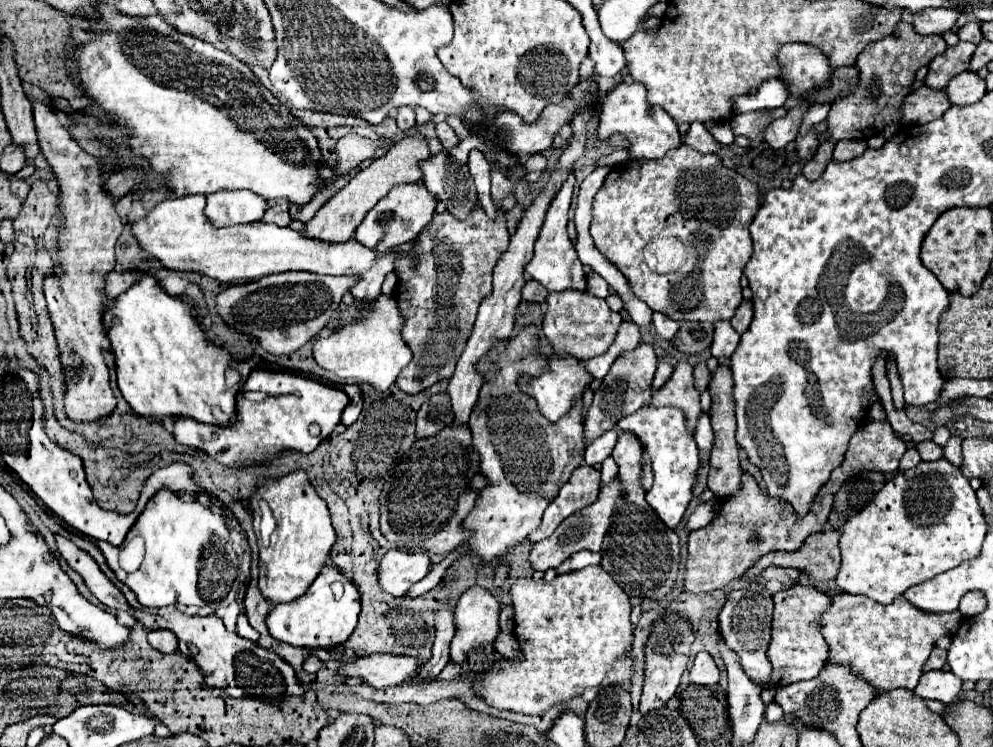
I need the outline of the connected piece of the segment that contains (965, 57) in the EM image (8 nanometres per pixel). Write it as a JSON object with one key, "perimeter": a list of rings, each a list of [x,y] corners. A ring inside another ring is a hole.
{"perimeter":[[[958,42],[956,46],[946,48],[944,54],[938,54],[930,62],[930,70],[924,78],[924,84],[930,88],[936,88],[936,90],[942,90],[952,76],[956,76],[968,68],[974,48],[976,48],[976,44],[972,44],[972,42]]]}

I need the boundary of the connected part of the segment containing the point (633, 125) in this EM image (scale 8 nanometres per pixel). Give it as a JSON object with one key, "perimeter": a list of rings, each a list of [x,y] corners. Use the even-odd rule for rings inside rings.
{"perimeter":[[[620,82],[610,92],[602,94],[598,136],[600,140],[606,140],[614,132],[620,132],[630,140],[632,158],[660,158],[668,150],[680,146],[680,132],[676,122],[662,108],[652,108],[646,102],[646,88],[640,82]]]}

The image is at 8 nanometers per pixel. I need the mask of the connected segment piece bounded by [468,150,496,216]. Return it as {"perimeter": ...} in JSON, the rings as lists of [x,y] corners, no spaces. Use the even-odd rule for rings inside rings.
{"perimeter":[[[472,150],[468,156],[468,168],[470,168],[470,174],[474,178],[480,204],[484,206],[488,216],[494,216],[496,208],[490,200],[490,164],[488,164],[486,156],[480,150]]]}

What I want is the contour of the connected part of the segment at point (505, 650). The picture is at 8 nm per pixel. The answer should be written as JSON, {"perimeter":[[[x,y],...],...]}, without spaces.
{"perimeter":[[[500,632],[496,636],[496,644],[494,644],[496,652],[500,652],[502,656],[510,656],[510,658],[518,658],[518,642],[510,632]]]}

